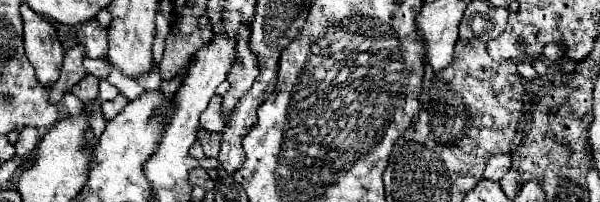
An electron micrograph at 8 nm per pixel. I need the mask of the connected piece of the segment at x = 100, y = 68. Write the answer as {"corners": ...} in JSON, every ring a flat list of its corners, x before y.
{"corners":[[85,59,85,61,83,61,83,65,85,65,85,69,87,69,91,75,95,75,95,77,99,77,99,79,109,75,107,63,105,63,103,59]]}

